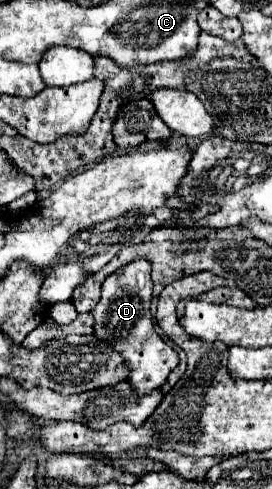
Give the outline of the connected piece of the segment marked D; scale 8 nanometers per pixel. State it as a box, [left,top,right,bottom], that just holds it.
[92,259,178,395]

